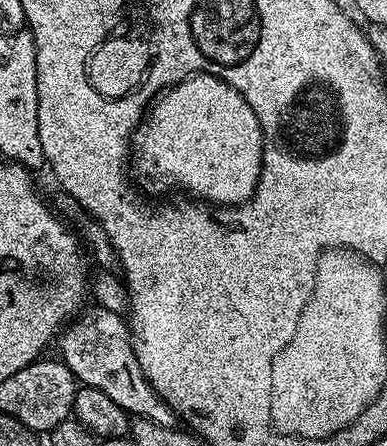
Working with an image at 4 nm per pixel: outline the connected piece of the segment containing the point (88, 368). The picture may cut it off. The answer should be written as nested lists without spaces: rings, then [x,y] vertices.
[[[100,309],[86,310],[62,330],[60,343],[59,358],[67,365],[67,369],[71,369],[80,386],[107,393],[107,397],[111,397],[111,401],[115,401],[130,417],[149,419],[160,427],[174,426],[175,412],[158,395],[143,373],[133,348],[129,324],[120,314]]]

